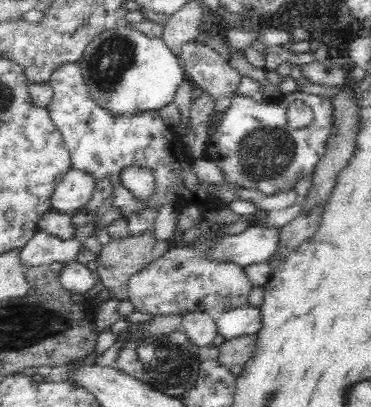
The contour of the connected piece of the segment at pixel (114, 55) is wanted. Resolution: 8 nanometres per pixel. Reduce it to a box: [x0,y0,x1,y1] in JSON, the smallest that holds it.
[79,24,186,116]

